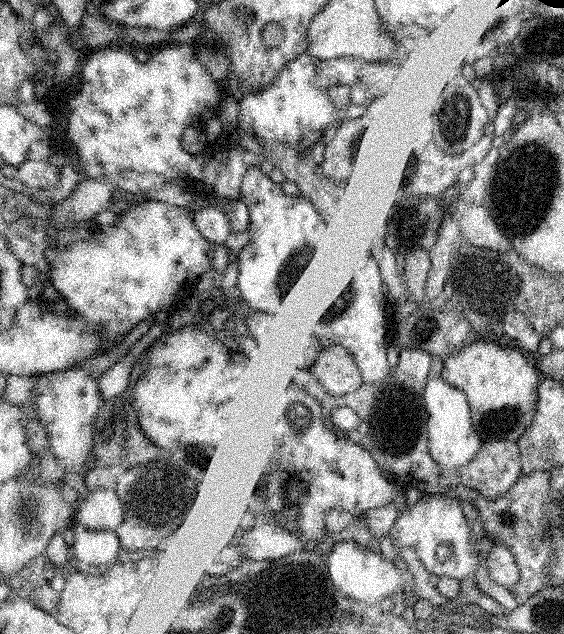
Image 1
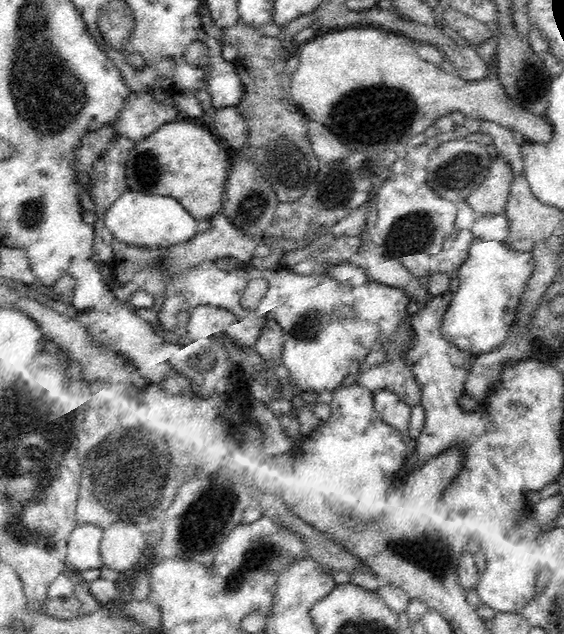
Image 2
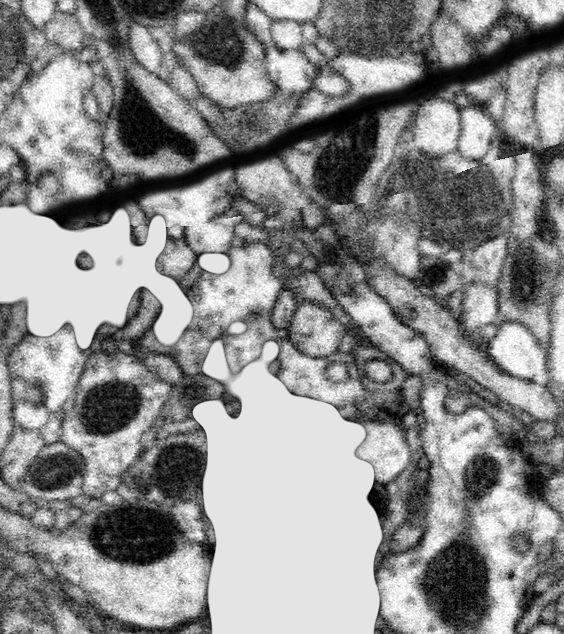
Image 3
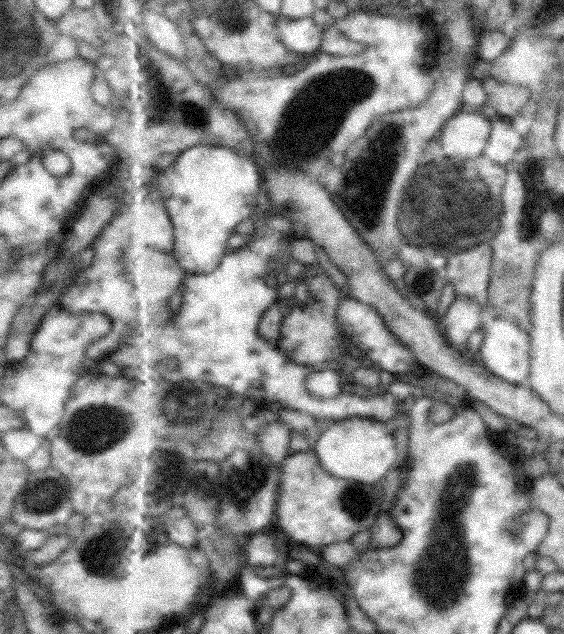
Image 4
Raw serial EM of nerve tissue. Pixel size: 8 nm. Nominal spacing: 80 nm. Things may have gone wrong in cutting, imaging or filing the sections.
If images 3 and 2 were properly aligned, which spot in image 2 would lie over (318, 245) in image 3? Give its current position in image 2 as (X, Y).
(244, 406)

